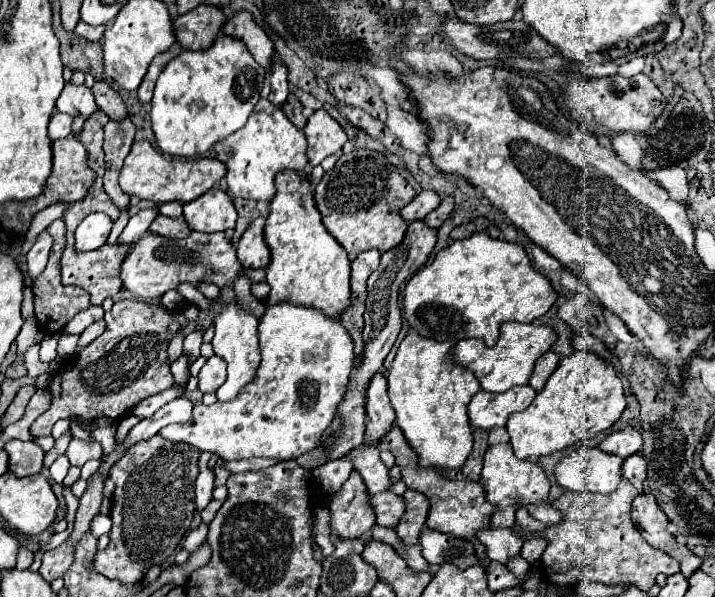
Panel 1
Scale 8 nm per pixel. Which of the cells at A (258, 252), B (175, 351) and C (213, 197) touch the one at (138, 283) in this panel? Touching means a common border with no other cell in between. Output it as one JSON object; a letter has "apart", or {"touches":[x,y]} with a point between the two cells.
{"A":{"touches":[242,265]},"B":"apart","C":{"touches":[207,232]}}

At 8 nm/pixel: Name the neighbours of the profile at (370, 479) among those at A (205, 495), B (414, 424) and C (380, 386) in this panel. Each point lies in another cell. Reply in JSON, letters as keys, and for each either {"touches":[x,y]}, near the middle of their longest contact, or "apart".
{"A":"apart","B":"apart","C":{"touches":[370,444]}}

